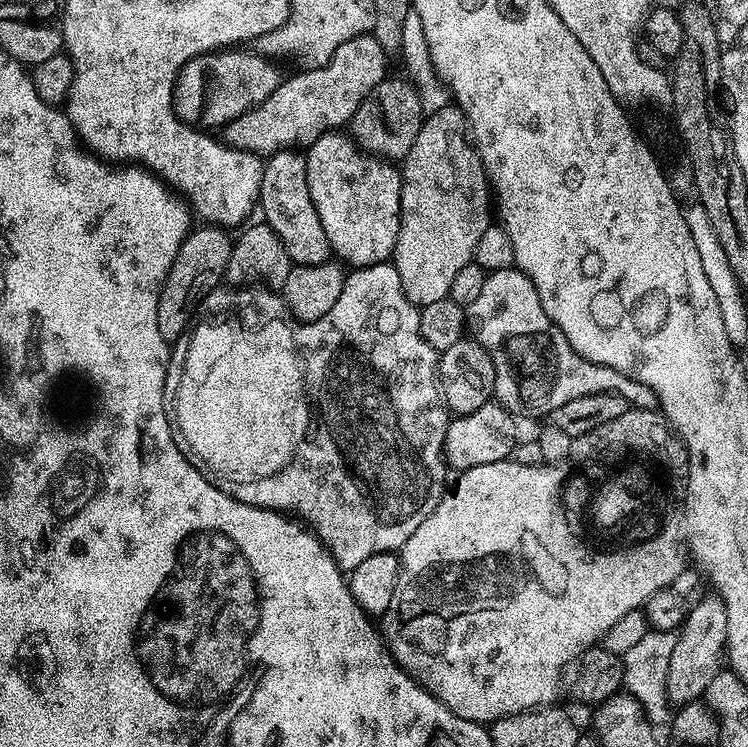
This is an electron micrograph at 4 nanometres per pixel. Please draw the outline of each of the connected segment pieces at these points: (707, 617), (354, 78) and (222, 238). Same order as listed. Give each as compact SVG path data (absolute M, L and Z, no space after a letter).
M707 594L687 609L682 627L673 642L669 669L666 671L666 692L672 706L691 704L703 697L710 678L722 671L722 657L726 652L726 610L720 597Z
M365 34L350 38L350 42L342 42L342 46L334 50L328 64L323 64L321 68L300 70L297 76L289 80L288 77L281 79L278 90L274 90L266 102L223 125L222 139L232 148L254 152L261 158L281 150L310 145L323 132L340 130L347 125L362 98L366 98L378 82L385 80L387 72L384 71L388 64L389 56L373 36Z
M219 226L193 227L182 242L170 270L166 274L163 286L158 294L156 318L158 330L166 342L173 342L185 335L189 327L188 315L196 304L196 299L207 297L217 287L219 280L225 279L228 271L228 259L232 253L233 237Z

